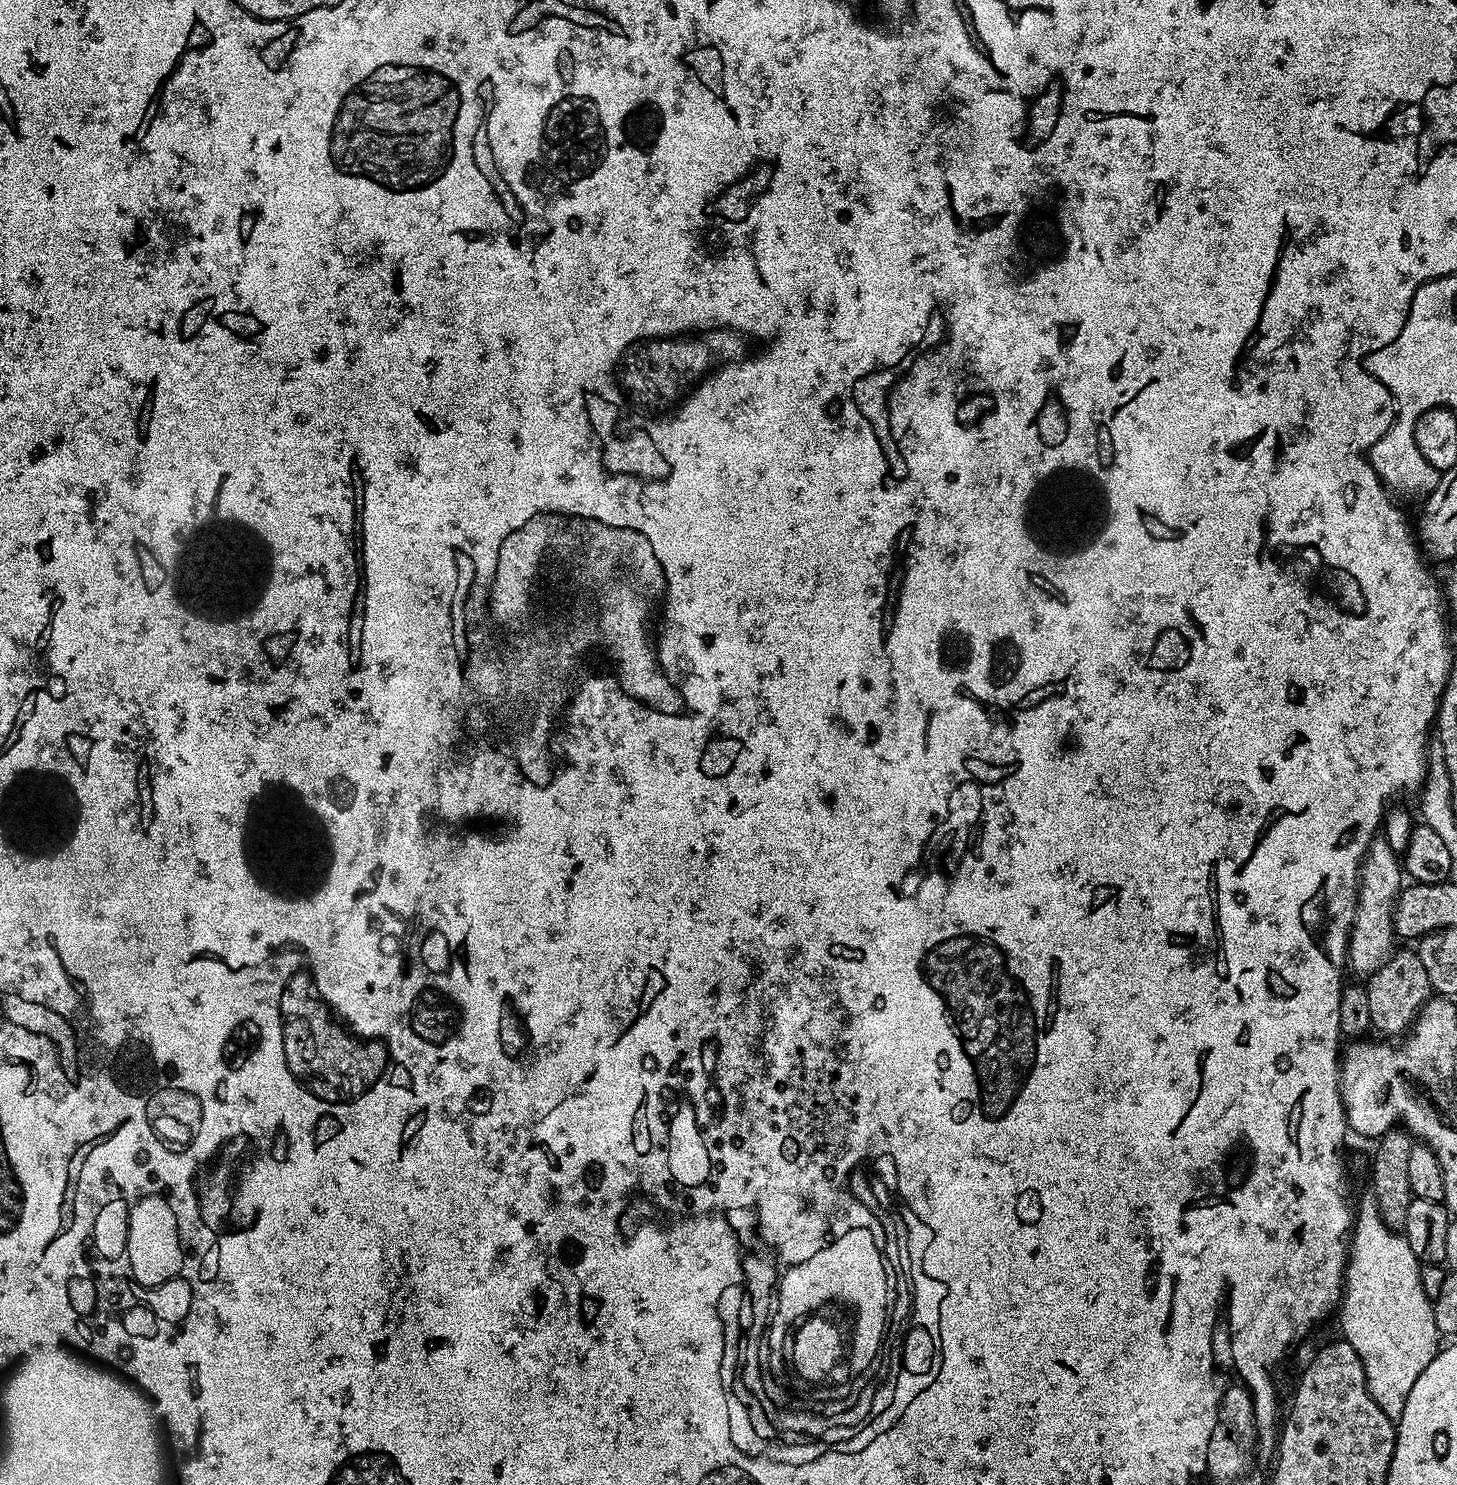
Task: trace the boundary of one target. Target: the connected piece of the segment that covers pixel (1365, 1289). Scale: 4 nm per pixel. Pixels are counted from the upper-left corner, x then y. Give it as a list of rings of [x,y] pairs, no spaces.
[[[1366,1188],[1363,1192],[1358,1206],[1356,1205],[1356,1215],[1354,1218],[1353,1235],[1350,1240],[1350,1255],[1349,1262],[1345,1267],[1345,1287],[1341,1297],[1341,1303],[1338,1310],[1338,1317],[1340,1316],[1340,1326],[1342,1328],[1343,1339],[1350,1343],[1352,1348],[1356,1350],[1362,1364],[1365,1368],[1365,1376],[1367,1378],[1367,1386],[1369,1392],[1371,1392],[1374,1400],[1379,1404],[1382,1413],[1392,1422],[1399,1421],[1402,1414],[1402,1410],[1405,1409],[1406,1400],[1410,1396],[1412,1389],[1419,1385],[1420,1376],[1424,1376],[1427,1373],[1430,1362],[1434,1360],[1440,1349],[1440,1331],[1437,1329],[1437,1322],[1434,1320],[1434,1312],[1432,1301],[1430,1299],[1422,1284],[1422,1270],[1423,1265],[1420,1263],[1417,1255],[1414,1254],[1414,1250],[1410,1249],[1408,1240],[1404,1235],[1398,1233],[1395,1230],[1389,1229],[1387,1224],[1382,1218],[1380,1208],[1378,1206],[1378,1196],[1376,1192],[1371,1188]]]

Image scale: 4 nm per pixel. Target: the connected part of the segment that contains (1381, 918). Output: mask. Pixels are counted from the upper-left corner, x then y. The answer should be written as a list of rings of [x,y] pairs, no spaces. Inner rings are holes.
[[[1384,838],[1372,841],[1364,863],[1360,865],[1360,890],[1357,892],[1357,923],[1348,942],[1349,967],[1363,978],[1370,978],[1392,955],[1396,942],[1394,907],[1404,886],[1404,872],[1398,853],[1390,848]]]

